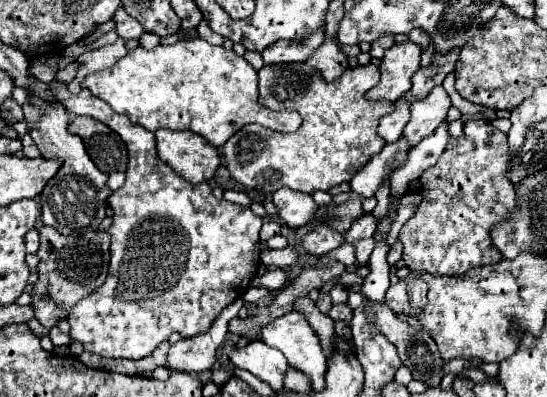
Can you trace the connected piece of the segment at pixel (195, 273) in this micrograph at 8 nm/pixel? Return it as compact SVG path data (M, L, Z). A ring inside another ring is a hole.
M54 79L50 81L50 91L54 91L56 99L62 101L70 113L94 117L106 123L126 141L128 147L126 183L108 197L108 205L114 209L114 221L108 229L112 237L108 279L100 289L78 301L70 311L70 337L80 341L84 351L96 353L100 357L142 359L172 333L180 333L182 337L206 333L222 309L236 301L250 287L254 275L258 273L258 231L262 227L262 219L254 215L250 207L242 207L226 199L216 199L208 183L194 185L174 173L174 169L156 157L154 133L130 123L130 119L124 115L114 113L106 101L96 99L88 89L70 93L68 83Z

